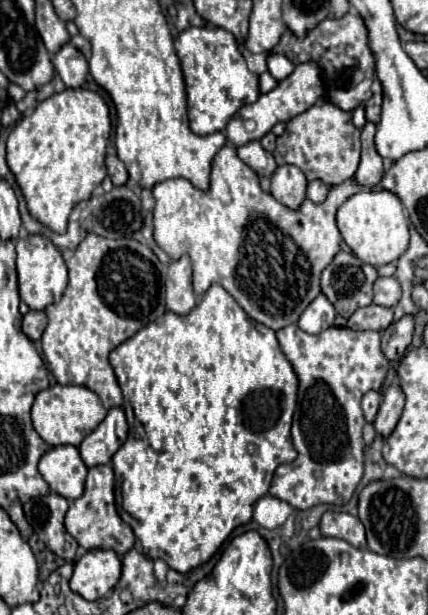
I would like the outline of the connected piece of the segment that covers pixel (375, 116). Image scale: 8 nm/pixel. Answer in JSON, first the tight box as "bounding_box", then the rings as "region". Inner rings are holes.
{"bounding_box":[366,95,382,123],"region":[[[372,95],[372,99],[366,103],[366,119],[372,123],[378,123],[380,119],[380,107],[382,107],[382,95]]]}

